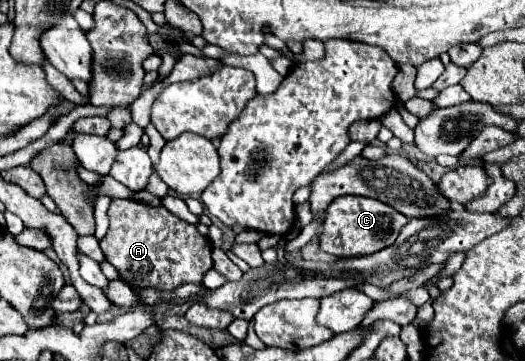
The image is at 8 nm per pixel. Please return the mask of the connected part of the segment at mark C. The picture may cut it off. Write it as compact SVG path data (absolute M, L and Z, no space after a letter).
M342 195L336 201L332 201L330 207L326 209L324 227L318 241L326 253L332 253L338 257L362 257L362 255L370 255L394 245L394 241L400 235L400 229L406 223L408 223L406 215L398 213L394 207L378 199Z

